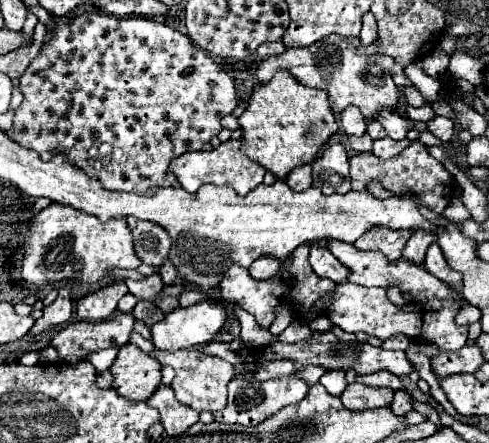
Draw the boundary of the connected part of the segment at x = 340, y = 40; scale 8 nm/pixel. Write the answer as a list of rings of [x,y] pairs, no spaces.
[[[328,35],[322,41],[312,43],[310,47],[302,49],[286,49],[282,55],[272,55],[256,71],[258,83],[266,83],[272,79],[272,75],[280,69],[286,69],[296,81],[300,81],[306,87],[324,89],[328,93],[330,109],[340,117],[340,113],[348,105],[356,105],[364,119],[374,119],[382,109],[392,109],[400,99],[400,89],[390,77],[390,65],[394,63],[390,57],[376,55],[376,43],[372,45],[360,45],[360,39],[352,37],[340,37],[340,35]]]

